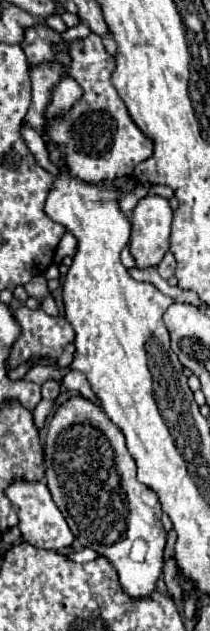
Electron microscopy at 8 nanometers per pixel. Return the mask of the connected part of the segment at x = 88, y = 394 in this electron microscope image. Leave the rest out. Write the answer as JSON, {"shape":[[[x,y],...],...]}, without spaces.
{"shape":[[[71,369],[71,371],[63,377],[63,381],[61,381],[61,391],[63,391],[63,393],[67,393],[67,391],[77,391],[77,393],[83,395],[85,399],[89,399],[91,403],[101,405],[99,399],[97,399],[97,395],[91,391],[91,387],[89,387],[89,383],[87,383],[87,379],[85,379],[85,375],[83,375],[81,371],[73,371],[73,369]]]}

